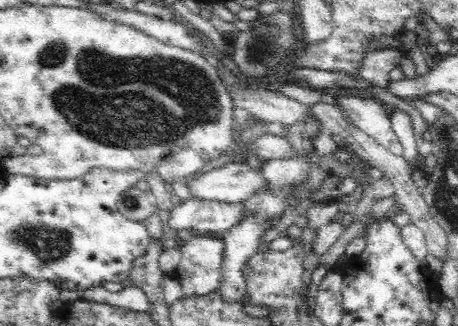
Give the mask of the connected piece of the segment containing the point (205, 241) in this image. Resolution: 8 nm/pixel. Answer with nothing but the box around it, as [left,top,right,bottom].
[175,234,223,296]

